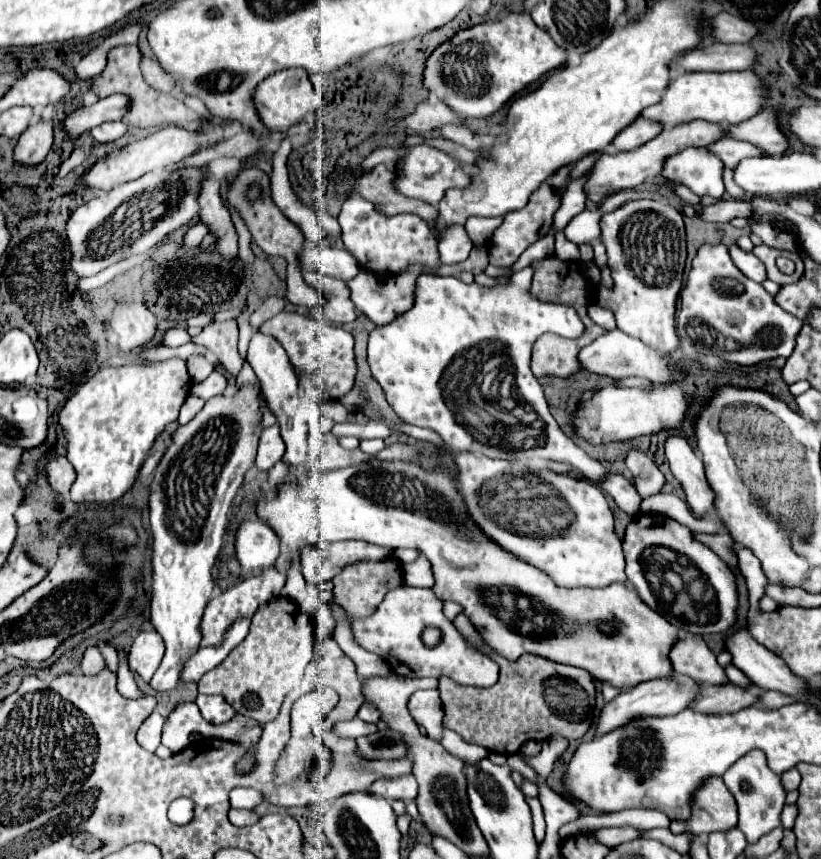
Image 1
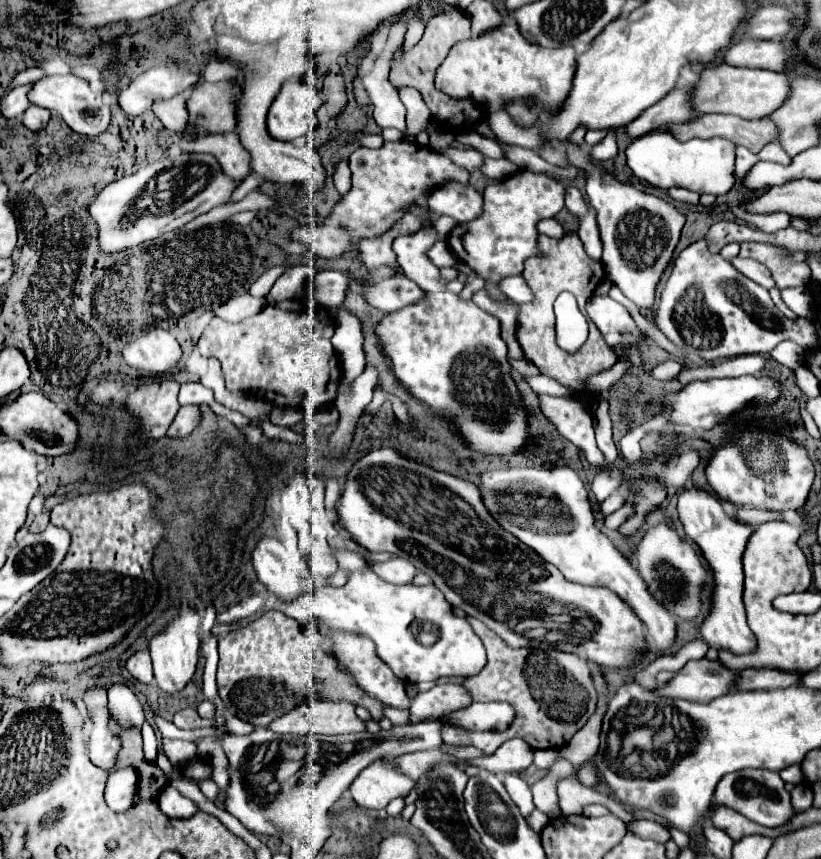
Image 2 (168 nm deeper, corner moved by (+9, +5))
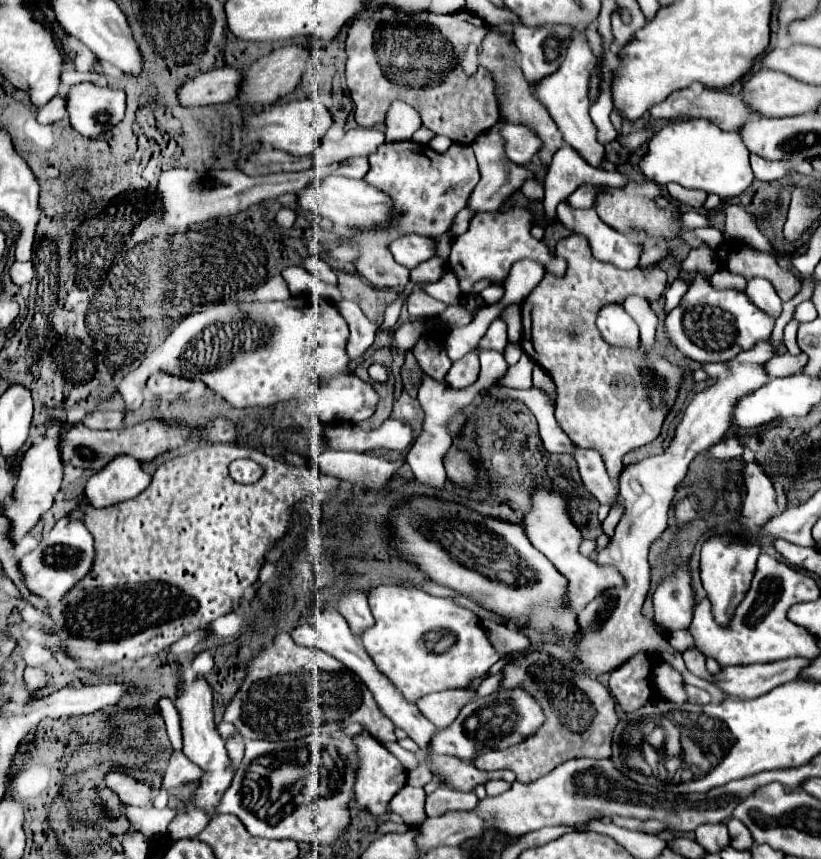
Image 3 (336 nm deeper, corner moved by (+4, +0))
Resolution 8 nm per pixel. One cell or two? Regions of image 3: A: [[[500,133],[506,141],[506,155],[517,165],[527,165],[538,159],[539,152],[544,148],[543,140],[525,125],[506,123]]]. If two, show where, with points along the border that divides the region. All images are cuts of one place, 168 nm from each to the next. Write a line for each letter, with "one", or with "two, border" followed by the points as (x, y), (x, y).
A: one

